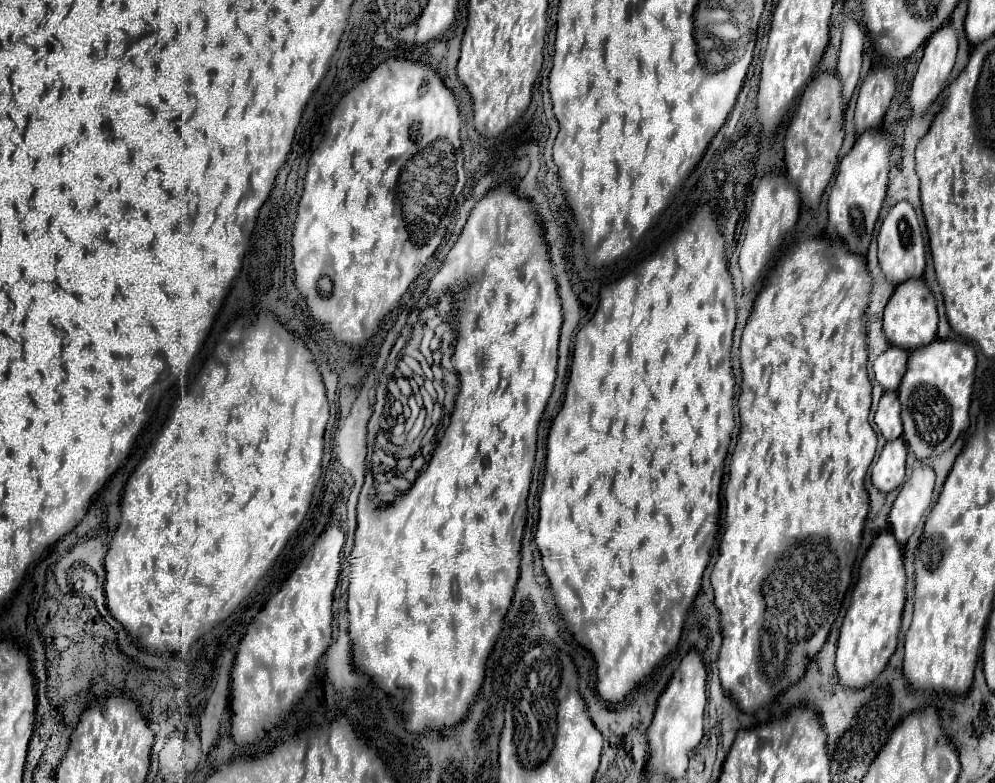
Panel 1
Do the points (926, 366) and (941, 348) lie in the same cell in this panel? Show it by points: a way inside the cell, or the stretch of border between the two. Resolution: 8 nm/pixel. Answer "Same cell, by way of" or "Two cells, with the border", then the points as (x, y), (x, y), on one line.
Same cell, by way of (933, 357)

